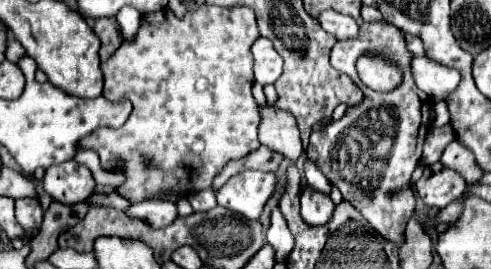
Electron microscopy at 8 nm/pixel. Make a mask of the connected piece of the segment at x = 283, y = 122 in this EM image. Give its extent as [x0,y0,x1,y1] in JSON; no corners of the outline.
[260,106,302,160]

